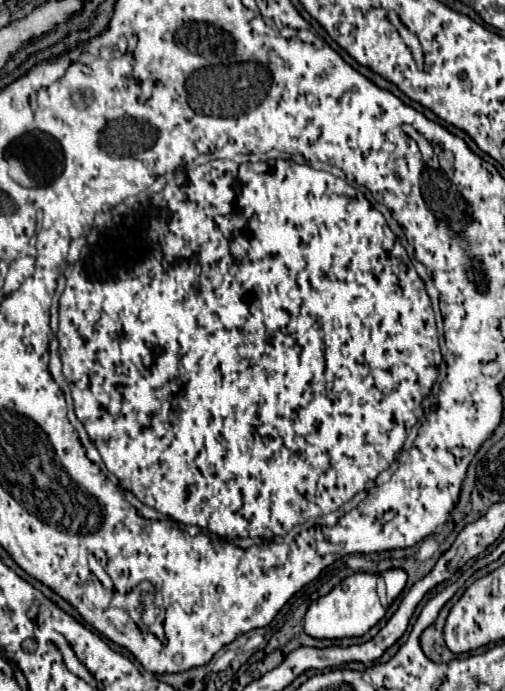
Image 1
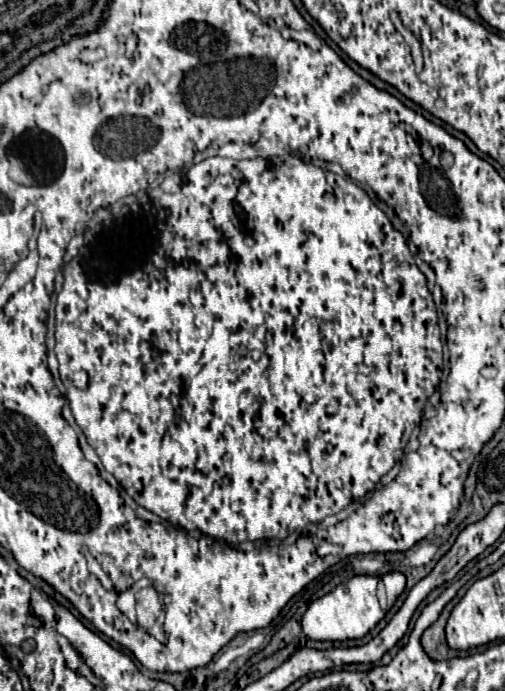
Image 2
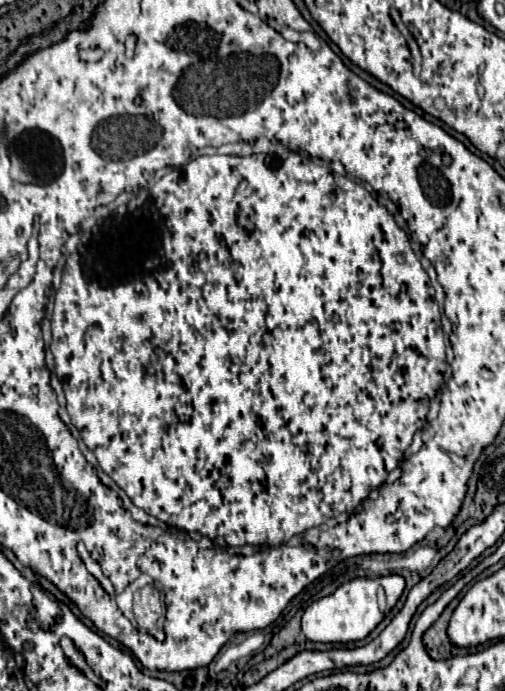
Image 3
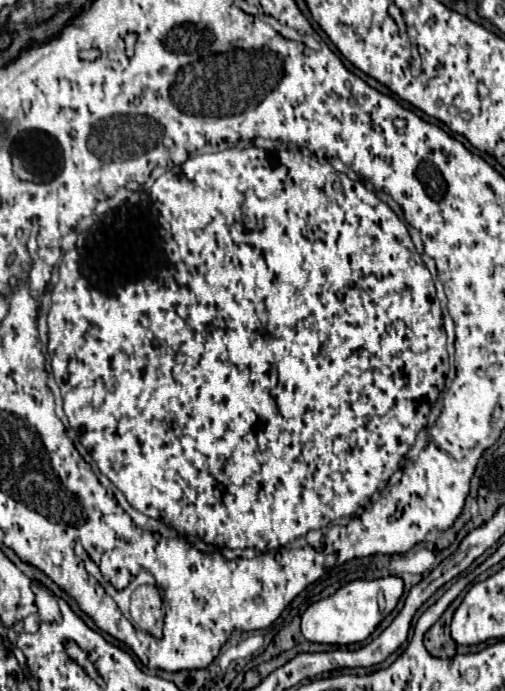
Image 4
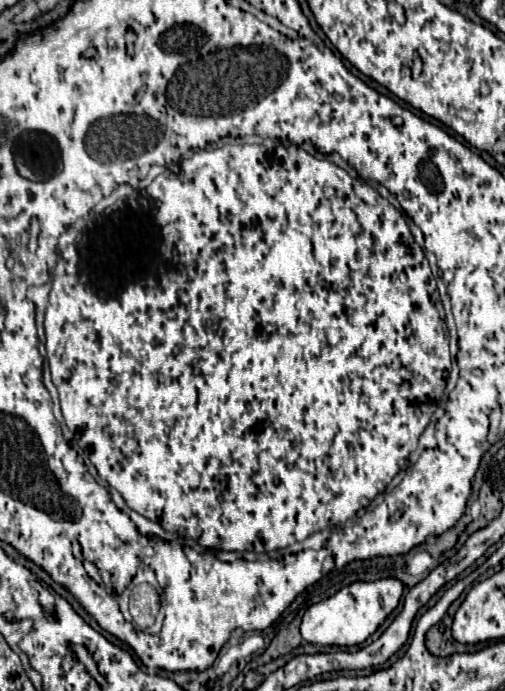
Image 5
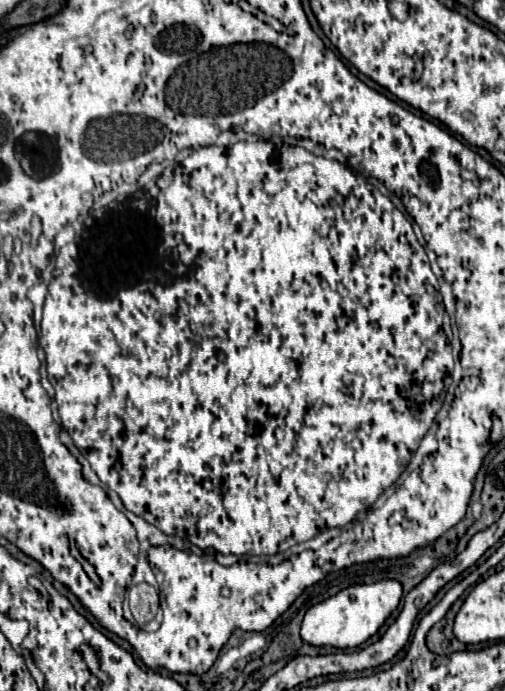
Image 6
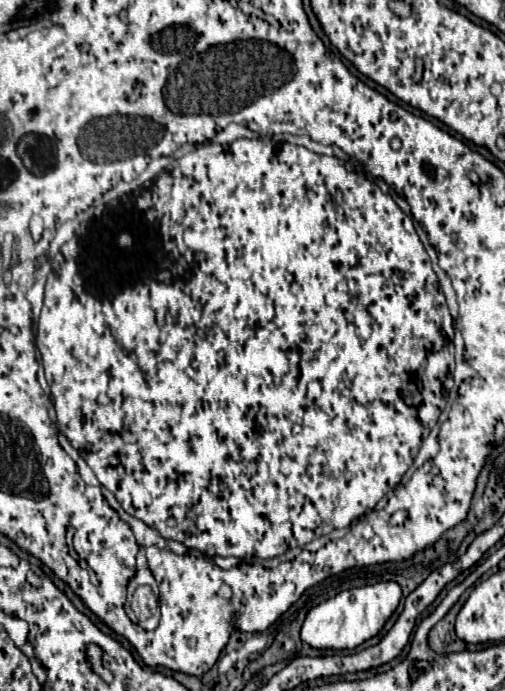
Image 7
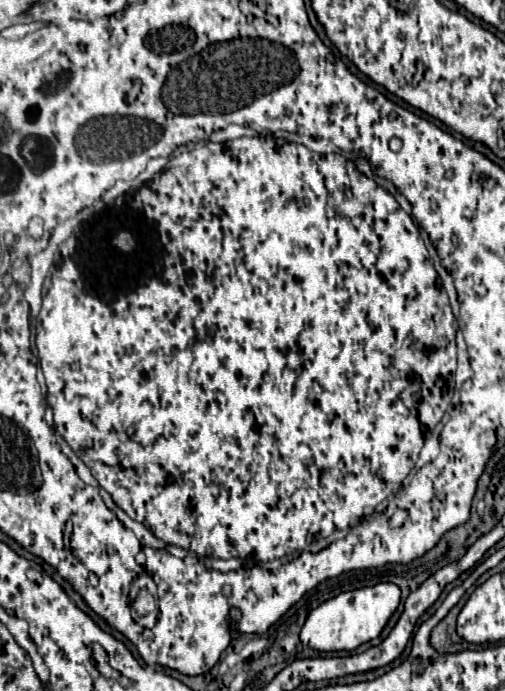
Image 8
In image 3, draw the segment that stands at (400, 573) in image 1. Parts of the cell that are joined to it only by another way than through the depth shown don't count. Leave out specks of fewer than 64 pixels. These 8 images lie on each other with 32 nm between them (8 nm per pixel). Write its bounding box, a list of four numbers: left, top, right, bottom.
[302,574,404,642]

